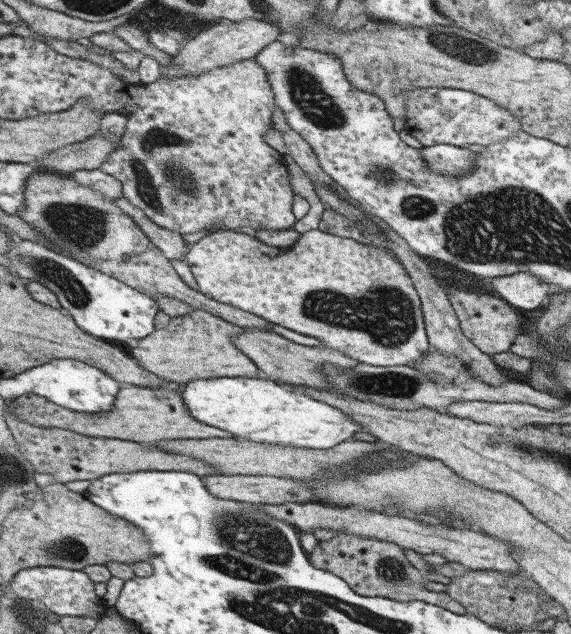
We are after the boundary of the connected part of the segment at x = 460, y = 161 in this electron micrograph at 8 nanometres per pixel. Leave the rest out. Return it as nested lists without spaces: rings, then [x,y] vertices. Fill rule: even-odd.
[[[451,144],[425,146],[425,148],[421,148],[421,154],[433,170],[439,170],[443,174],[463,172],[473,162],[473,156],[471,156],[473,152],[469,152],[465,148],[459,148],[459,146],[451,146]]]

